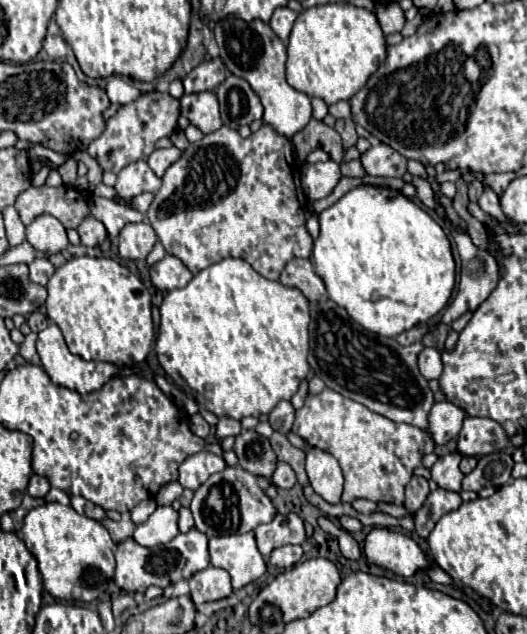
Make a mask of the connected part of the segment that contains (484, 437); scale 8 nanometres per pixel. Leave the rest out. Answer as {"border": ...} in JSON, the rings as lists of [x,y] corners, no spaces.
{"border":[[[464,418],[464,426],[458,434],[456,452],[462,456],[484,456],[508,446],[508,436],[502,426],[492,418]]]}

